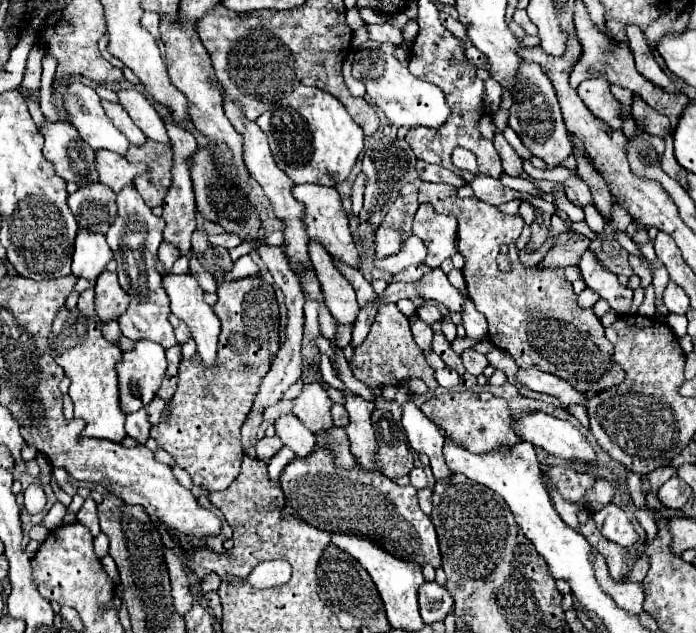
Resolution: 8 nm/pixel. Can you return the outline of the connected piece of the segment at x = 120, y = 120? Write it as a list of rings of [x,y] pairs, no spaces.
[[[104,100],[104,110],[108,112],[112,124],[114,124],[116,128],[120,128],[122,134],[124,134],[132,144],[142,144],[142,142],[146,140],[146,136],[142,134],[142,130],[138,130],[138,128],[134,126],[134,122],[130,120],[128,112],[126,112],[118,102],[108,102],[108,100]]]

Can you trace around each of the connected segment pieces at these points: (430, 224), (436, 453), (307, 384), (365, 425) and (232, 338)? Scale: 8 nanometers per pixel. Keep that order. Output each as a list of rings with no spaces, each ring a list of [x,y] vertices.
[[[421,204],[414,216],[412,231],[428,248],[426,266],[438,268],[446,258],[452,258],[456,248],[458,223],[453,216],[436,214],[430,204]]]
[[[386,386],[382,388],[382,396],[386,400],[396,400],[398,404],[402,404],[404,414],[402,414],[402,426],[406,430],[408,436],[408,444],[412,450],[426,454],[430,458],[432,464],[432,474],[436,480],[440,478],[448,478],[450,470],[444,462],[442,456],[442,446],[444,446],[444,436],[438,430],[438,426],[434,422],[430,422],[420,410],[418,406],[412,402],[412,396],[408,394],[406,386]]]
[[[308,362],[302,368],[300,378],[304,380],[304,388],[294,400],[292,414],[312,432],[332,428],[332,416],[330,416],[332,400],[328,398],[326,388],[320,384],[322,378],[318,362]]]
[[[344,396],[344,398],[346,398],[346,410],[350,414],[350,424],[346,428],[350,450],[356,462],[360,462],[360,466],[372,472],[380,472],[376,470],[376,438],[370,422],[374,404],[360,396]]]
[[[246,276],[218,284],[218,302],[212,306],[222,330],[218,338],[216,366],[200,366],[200,356],[182,360],[178,366],[178,390],[170,404],[168,420],[150,430],[150,436],[184,468],[196,486],[208,492],[226,490],[240,472],[244,450],[240,446],[240,426],[246,420],[258,386],[270,370],[284,336],[280,334],[280,314],[272,284],[260,276]]]

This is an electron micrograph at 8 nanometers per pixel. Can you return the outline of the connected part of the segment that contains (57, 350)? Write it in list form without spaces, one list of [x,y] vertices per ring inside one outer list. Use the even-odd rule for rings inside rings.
[[[66,306],[58,310],[52,322],[48,344],[52,358],[60,362],[64,374],[72,380],[68,394],[74,402],[74,416],[86,420],[88,424],[82,436],[122,442],[122,438],[126,436],[124,430],[126,416],[120,410],[118,376],[116,376],[116,364],[122,358],[122,350],[102,336],[100,326],[92,318],[80,314],[78,310],[68,310]]]

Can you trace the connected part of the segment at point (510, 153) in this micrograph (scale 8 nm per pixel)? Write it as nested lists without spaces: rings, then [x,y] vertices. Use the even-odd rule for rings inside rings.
[[[500,130],[494,132],[494,140],[492,140],[492,142],[494,142],[494,146],[496,146],[496,150],[498,150],[500,158],[502,158],[502,168],[504,168],[504,172],[510,174],[510,176],[518,176],[518,172],[522,170],[522,160],[520,160],[520,156],[516,154],[516,150],[506,142],[506,138],[502,136]]]

